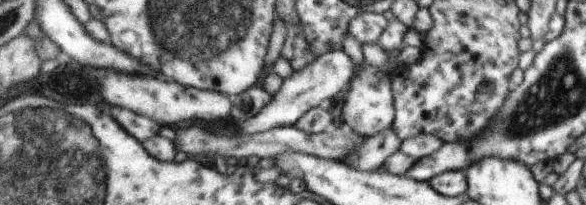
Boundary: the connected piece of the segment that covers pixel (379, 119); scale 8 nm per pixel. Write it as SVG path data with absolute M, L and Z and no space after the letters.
M348 35L344 41L344 51L352 57L355 64L355 77L347 91L343 103L344 123L365 138L384 133L394 123L394 97L392 97L392 79L376 67L368 65L362 53L362 44Z

